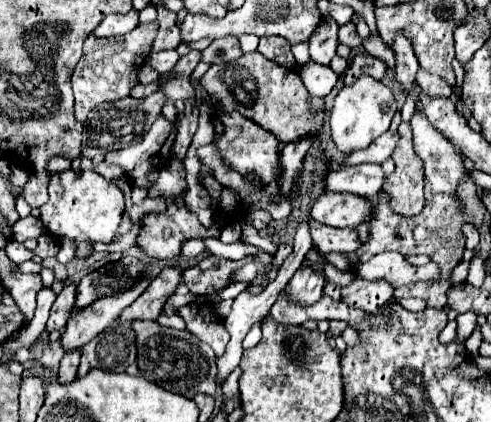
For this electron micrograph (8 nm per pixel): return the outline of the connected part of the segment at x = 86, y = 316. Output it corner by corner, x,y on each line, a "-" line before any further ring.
150,280
142,282
142,286
136,286
134,290
128,290
126,294
118,294
118,298
96,300
94,306
88,306
86,310
78,310
78,314
72,314
72,318
66,324
66,332
60,338
64,352
82,350
84,344
88,344
92,338
96,338
110,324
114,324
118,320
120,312
126,306
130,306
144,292
148,282

